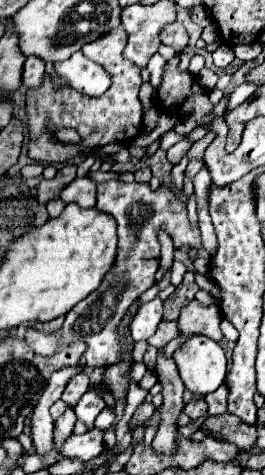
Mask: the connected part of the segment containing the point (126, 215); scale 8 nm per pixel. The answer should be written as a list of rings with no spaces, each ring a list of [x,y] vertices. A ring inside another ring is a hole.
[[[122,181],[98,183],[96,209],[112,215],[118,223],[118,253],[116,253],[116,261],[114,261],[112,269],[104,275],[98,289],[94,293],[90,293],[86,299],[82,299],[66,315],[64,327],[58,333],[46,335],[36,329],[28,329],[26,341],[40,355],[50,355],[62,343],[86,341],[88,343],[88,349],[84,353],[86,365],[108,367],[108,365],[114,365],[116,361],[120,361],[120,357],[122,357],[118,325],[122,323],[130,305],[146,289],[150,289],[154,285],[154,273],[160,263],[158,231],[168,231],[168,235],[174,237],[174,249],[182,249],[182,247],[196,249],[194,265],[196,265],[196,271],[202,275],[206,275],[210,269],[210,253],[202,247],[200,229],[198,227],[194,229],[188,219],[184,195],[178,193],[178,189],[174,189],[170,185],[162,185],[158,191],[152,191],[150,185],[140,185],[140,183],[122,183]]]

